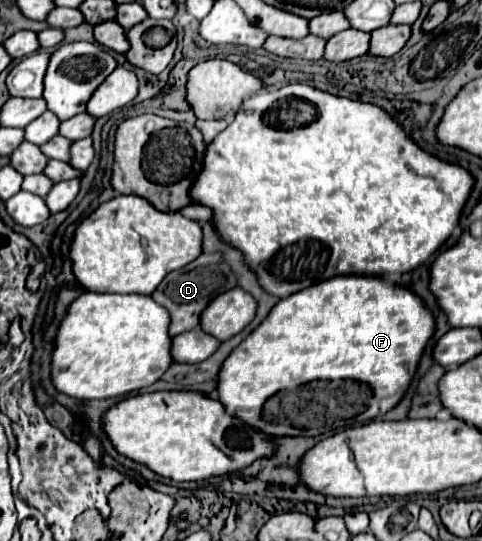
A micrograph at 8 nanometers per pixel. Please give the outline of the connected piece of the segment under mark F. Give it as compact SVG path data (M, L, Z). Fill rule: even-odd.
M363 274L335 276L301 292L295 292L285 300L279 300L267 320L253 334L249 334L249 338L239 344L225 360L219 372L219 400L239 420L275 436L273 422L263 418L263 404L267 402L267 398L271 398L279 390L297 388L300 384L313 380L359 380L369 384L375 394L373 400L367 402L367 412L355 416L355 422L367 422L375 416L383 416L401 402L433 334L435 318L431 310L425 306L425 300L407 286L391 282L389 300L389 280Z

